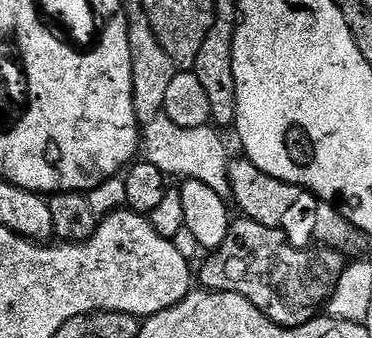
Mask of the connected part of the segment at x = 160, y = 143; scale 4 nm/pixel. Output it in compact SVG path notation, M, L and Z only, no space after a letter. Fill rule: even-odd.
M161 113L156 116L156 120L145 123L140 134L140 154L171 179L200 180L200 184L208 184L212 192L229 199L232 158L226 155L226 142L217 133L221 134L210 124L200 128L180 128L180 124L172 124L172 120Z

